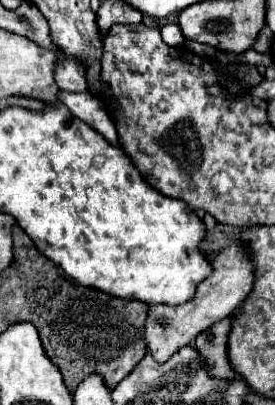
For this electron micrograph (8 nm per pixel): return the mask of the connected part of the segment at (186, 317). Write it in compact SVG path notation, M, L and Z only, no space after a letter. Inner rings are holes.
M231 243L227 249L223 249L217 257L211 259L211 267L213 273L197 285L197 291L189 303L177 307L153 305L149 309L149 317L145 323L145 343L147 351L153 355L157 363L167 363L173 357L173 353L177 353L185 345L191 345L199 333L229 317L249 295L255 273L241 243Z

